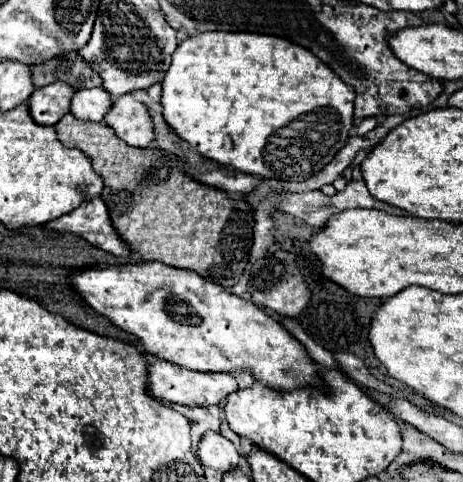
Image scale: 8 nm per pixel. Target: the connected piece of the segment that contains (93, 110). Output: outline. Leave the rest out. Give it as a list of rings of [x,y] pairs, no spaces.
[[[103,88],[91,90],[77,90],[71,100],[71,114],[89,120],[89,122],[103,122],[105,112],[109,112],[113,98]]]

